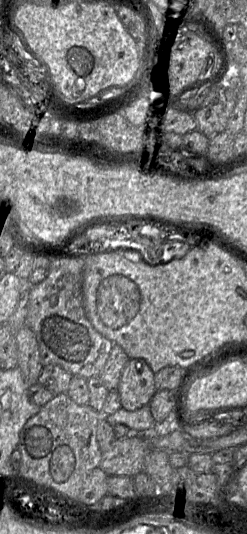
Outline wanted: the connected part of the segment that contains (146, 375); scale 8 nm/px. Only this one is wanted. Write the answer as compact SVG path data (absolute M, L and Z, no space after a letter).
M129 359L117 387L121 408L134 411L149 404L157 391L154 374L143 359Z

